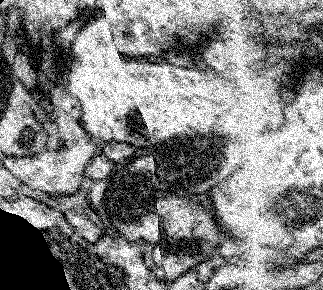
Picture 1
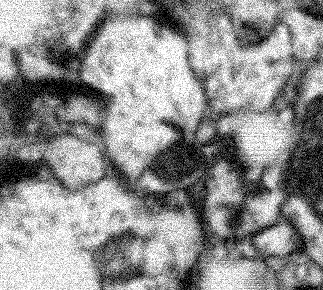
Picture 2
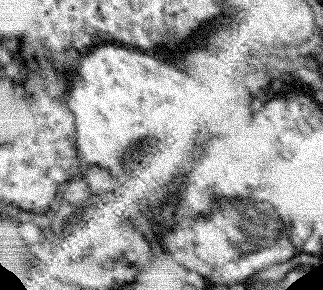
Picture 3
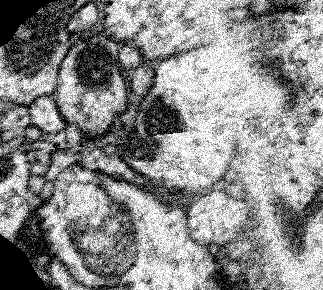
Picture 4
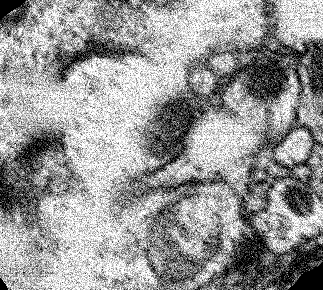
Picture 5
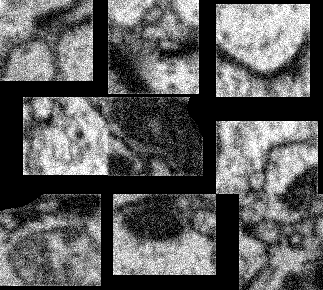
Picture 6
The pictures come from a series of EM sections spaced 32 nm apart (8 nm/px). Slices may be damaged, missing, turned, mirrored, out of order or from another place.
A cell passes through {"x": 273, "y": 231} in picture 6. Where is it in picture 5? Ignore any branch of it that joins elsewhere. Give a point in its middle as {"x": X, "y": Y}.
{"x": 255, "y": 203}

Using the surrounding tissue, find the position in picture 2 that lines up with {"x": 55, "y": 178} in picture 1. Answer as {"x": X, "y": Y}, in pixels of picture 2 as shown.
{"x": 266, "y": 82}

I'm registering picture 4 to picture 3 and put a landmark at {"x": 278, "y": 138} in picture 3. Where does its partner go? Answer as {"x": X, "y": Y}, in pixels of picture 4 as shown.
{"x": 188, "y": 268}

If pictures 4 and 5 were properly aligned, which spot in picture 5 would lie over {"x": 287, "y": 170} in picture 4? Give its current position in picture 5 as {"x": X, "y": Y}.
{"x": 9, "y": 131}

